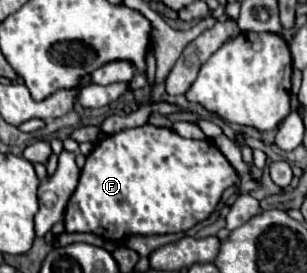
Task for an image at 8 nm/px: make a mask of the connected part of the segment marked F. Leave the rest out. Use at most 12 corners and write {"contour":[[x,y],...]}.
{"contour":[[107,135],[65,209],[105,241],[185,233],[237,171],[213,141]]}

